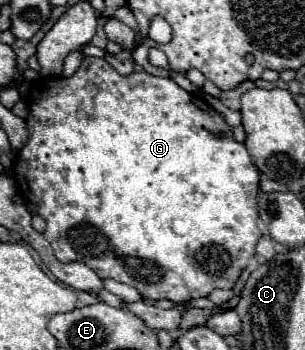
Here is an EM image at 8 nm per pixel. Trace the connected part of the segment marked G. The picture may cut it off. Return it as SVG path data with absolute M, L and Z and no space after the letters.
M84 57L78 71L72 77L44 77L32 83L28 93L28 143L18 153L16 161L16 177L18 185L24 191L28 203L36 207L36 213L46 221L44 237L54 249L58 261L80 261L88 265L92 271L98 273L100 279L114 279L136 287L144 297L158 301L158 299L172 299L172 301L190 301L198 297L206 297L212 289L232 289L236 279L240 277L242 269L248 267L250 259L256 253L256 241L262 235L258 229L258 171L252 165L252 159L246 147L234 141L228 123L204 101L194 103L194 97L180 89L172 79L154 77L146 71L130 73L122 77L106 59L98 57Z

